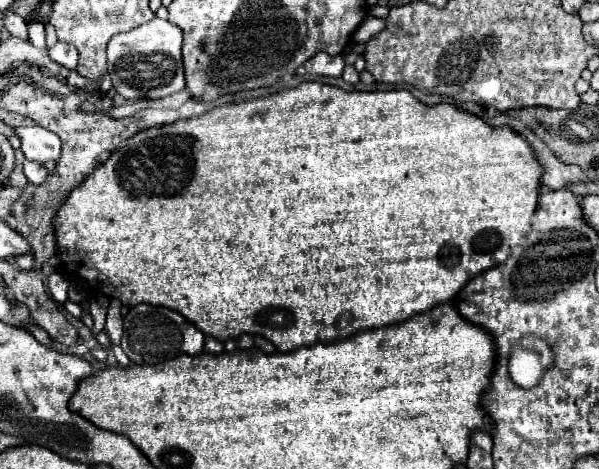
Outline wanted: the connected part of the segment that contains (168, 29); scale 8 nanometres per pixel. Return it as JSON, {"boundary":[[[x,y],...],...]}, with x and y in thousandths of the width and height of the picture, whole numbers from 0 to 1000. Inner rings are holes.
{"boundary":[[[257,38],[234,60],[224,60],[210,72],[194,72],[180,90],[180,158],[187,166],[190,188],[210,213],[234,209],[270,209],[307,192],[307,145],[304,145],[304,68],[280,43]],[[207,175],[207,192],[200,196],[200,179]]]}

